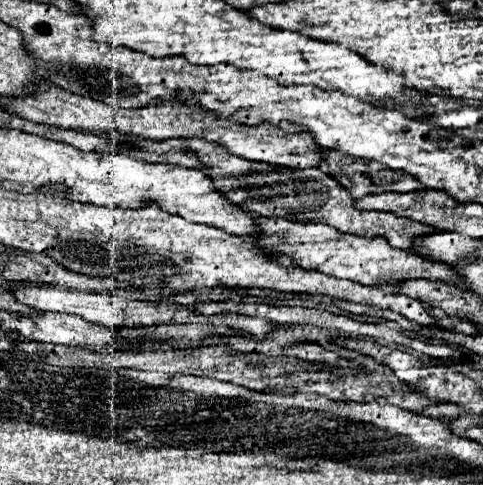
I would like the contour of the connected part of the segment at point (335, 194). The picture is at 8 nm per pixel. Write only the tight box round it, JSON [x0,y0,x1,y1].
[124,139,440,251]

